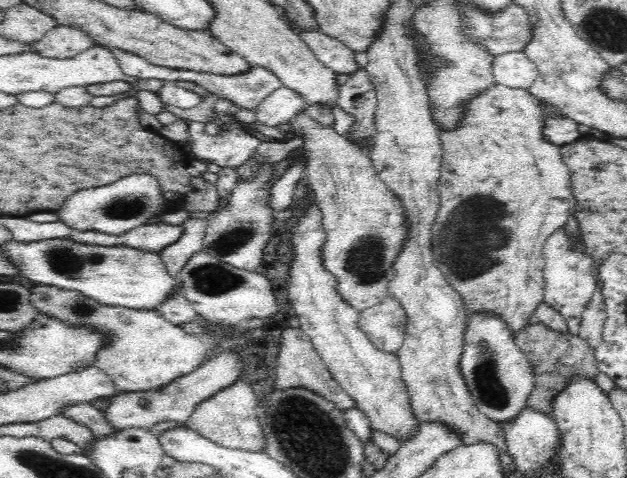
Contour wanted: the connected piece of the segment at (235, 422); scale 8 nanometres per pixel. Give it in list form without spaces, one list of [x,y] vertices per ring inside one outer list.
[[[244,378],[238,379],[232,386],[220,390],[216,396],[200,402],[185,424],[222,447],[260,452],[265,447],[265,438],[262,419],[254,413],[256,406],[256,394],[252,386]]]

